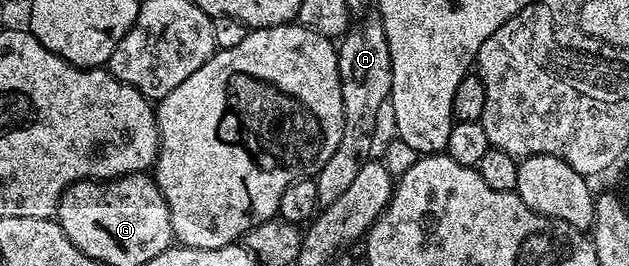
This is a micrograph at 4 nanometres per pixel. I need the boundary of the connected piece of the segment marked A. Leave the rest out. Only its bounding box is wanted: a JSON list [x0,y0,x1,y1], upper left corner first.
[315,17,392,208]

